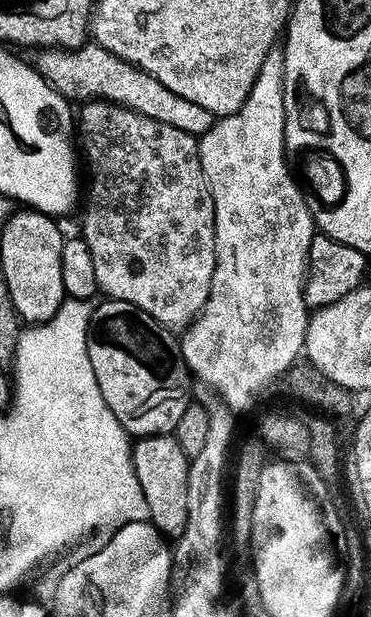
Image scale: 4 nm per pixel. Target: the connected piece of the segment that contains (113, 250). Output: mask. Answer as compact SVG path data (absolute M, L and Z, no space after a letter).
M92 99L84 102L77 111L77 139L81 144L81 155L87 158L87 171L91 174L91 188L86 188L87 204L83 207L83 231L81 237L85 245L89 245L89 253L93 253L93 269L97 272L99 291L107 299L129 301L129 305L137 305L149 317L168 329L186 329L195 322L202 311L205 301L211 292L213 269L215 268L215 210L213 197L207 184L205 173L201 169L199 160L199 140L196 136L173 129L164 123L153 121L139 111L122 107L116 103L109 103L106 99Z

